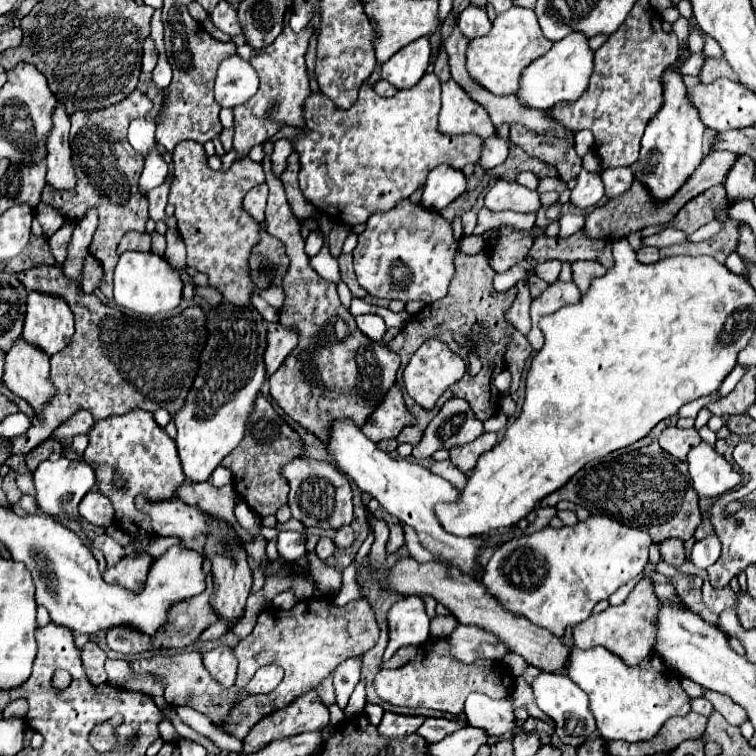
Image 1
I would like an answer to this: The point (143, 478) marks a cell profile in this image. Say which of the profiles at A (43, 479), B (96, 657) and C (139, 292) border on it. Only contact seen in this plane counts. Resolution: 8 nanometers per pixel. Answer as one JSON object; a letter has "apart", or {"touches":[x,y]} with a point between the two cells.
{"A":{"touches":[94,469]},"B":"apart","C":"apart"}

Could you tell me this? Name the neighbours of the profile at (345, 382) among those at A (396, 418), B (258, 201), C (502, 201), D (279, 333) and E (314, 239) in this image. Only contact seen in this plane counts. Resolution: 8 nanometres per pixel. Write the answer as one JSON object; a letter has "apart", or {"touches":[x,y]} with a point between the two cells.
{"A":{"touches":[378,405]},"B":{"touches":[266,200]},"C":"apart","D":{"touches":[292,349]},"E":{"touches":[305,250]}}

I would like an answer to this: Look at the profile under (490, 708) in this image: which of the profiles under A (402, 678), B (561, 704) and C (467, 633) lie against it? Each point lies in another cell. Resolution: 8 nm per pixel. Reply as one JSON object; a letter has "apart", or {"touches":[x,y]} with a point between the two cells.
{"A":{"touches":[485,695]},"B":"apart","C":"apart"}

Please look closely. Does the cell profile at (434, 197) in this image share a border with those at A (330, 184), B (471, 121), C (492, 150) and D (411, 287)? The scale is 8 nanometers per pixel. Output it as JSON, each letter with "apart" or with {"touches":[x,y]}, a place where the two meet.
{"A":{"touches":[440,165]},"B":"apart","C":"apart","D":{"touches":[428,207]}}

